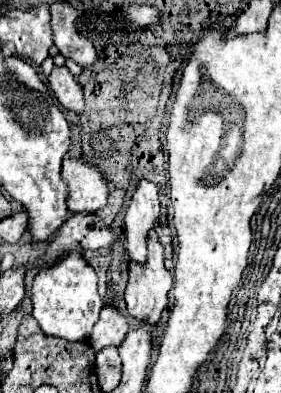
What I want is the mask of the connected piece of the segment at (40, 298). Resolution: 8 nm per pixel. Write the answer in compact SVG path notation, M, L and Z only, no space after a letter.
M70 253L60 261L60 265L52 265L52 269L44 269L34 277L32 285L32 317L38 321L40 329L48 337L58 337L64 341L82 341L92 333L94 323L98 321L100 309L104 307L98 289L96 289L96 273L82 259L82 253Z

